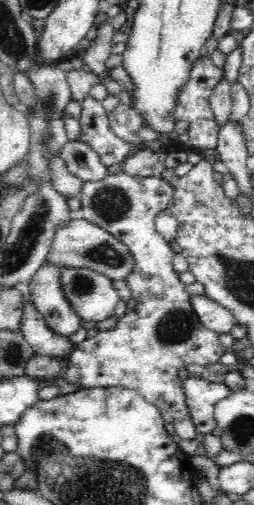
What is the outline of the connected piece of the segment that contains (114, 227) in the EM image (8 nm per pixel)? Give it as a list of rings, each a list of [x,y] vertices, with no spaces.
[[[108,173],[102,180],[84,182],[78,196],[82,203],[77,217],[101,226],[113,234],[129,248],[134,257],[136,269],[125,278],[131,288],[131,298],[127,301],[124,316],[120,317],[116,326],[104,332],[99,331],[94,337],[86,337],[66,358],[63,378],[68,384],[84,388],[121,387],[135,391],[142,399],[150,402],[160,411],[163,421],[171,424],[176,434],[184,440],[197,438],[197,429],[192,421],[186,403],[186,394],[178,372],[190,364],[207,366],[220,360],[225,348],[218,340],[218,333],[208,330],[194,314],[186,285],[180,281],[178,272],[174,270],[172,260],[175,253],[170,243],[154,226],[154,219],[161,210],[168,208],[174,196],[174,183],[162,178],[150,176],[140,178],[126,173]]]

